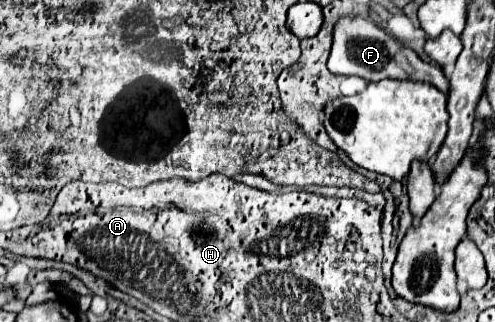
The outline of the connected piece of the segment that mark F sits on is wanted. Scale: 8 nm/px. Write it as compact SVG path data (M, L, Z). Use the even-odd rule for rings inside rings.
M342 18L334 26L334 44L332 52L328 58L328 70L334 74L344 74L344 76L362 76L368 78L370 82L382 80L382 78L398 78L398 80L422 80L434 84L438 90L448 94L448 78L444 70L438 64L428 64L420 60L420 56L402 46L398 40L382 32L374 22L366 18Z

